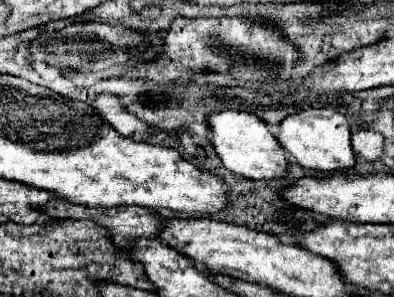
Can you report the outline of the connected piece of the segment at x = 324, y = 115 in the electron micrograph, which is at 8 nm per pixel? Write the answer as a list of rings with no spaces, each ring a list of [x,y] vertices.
[[[306,107],[280,121],[280,133],[276,135],[284,151],[288,151],[298,165],[316,171],[340,171],[354,167],[356,157],[350,145],[350,125],[348,119],[332,107]]]

